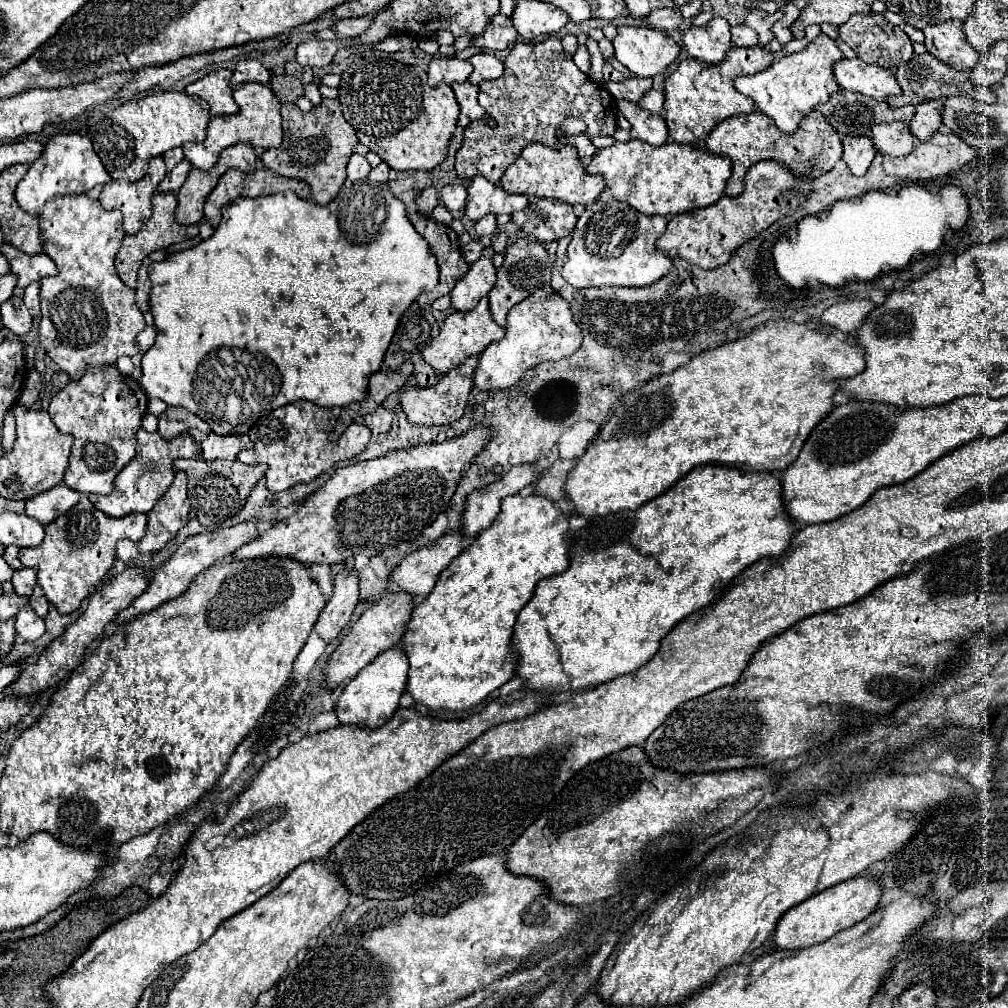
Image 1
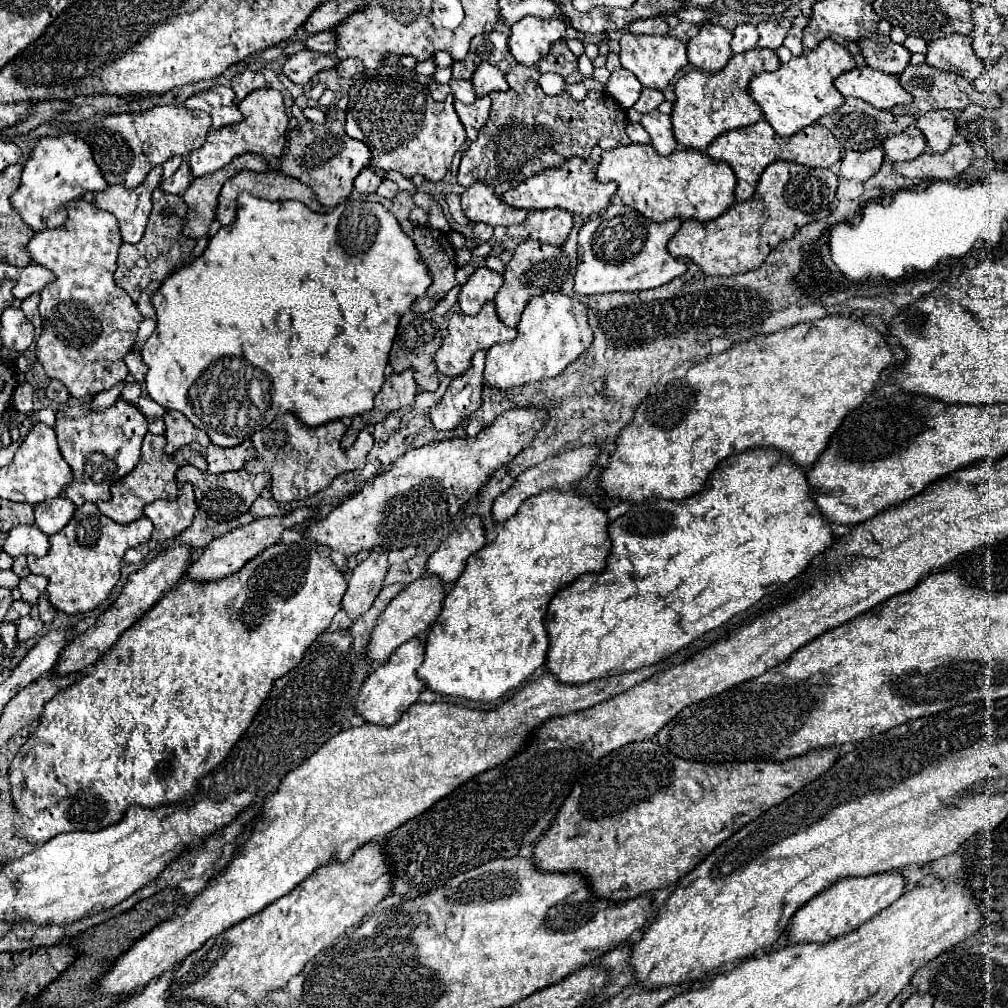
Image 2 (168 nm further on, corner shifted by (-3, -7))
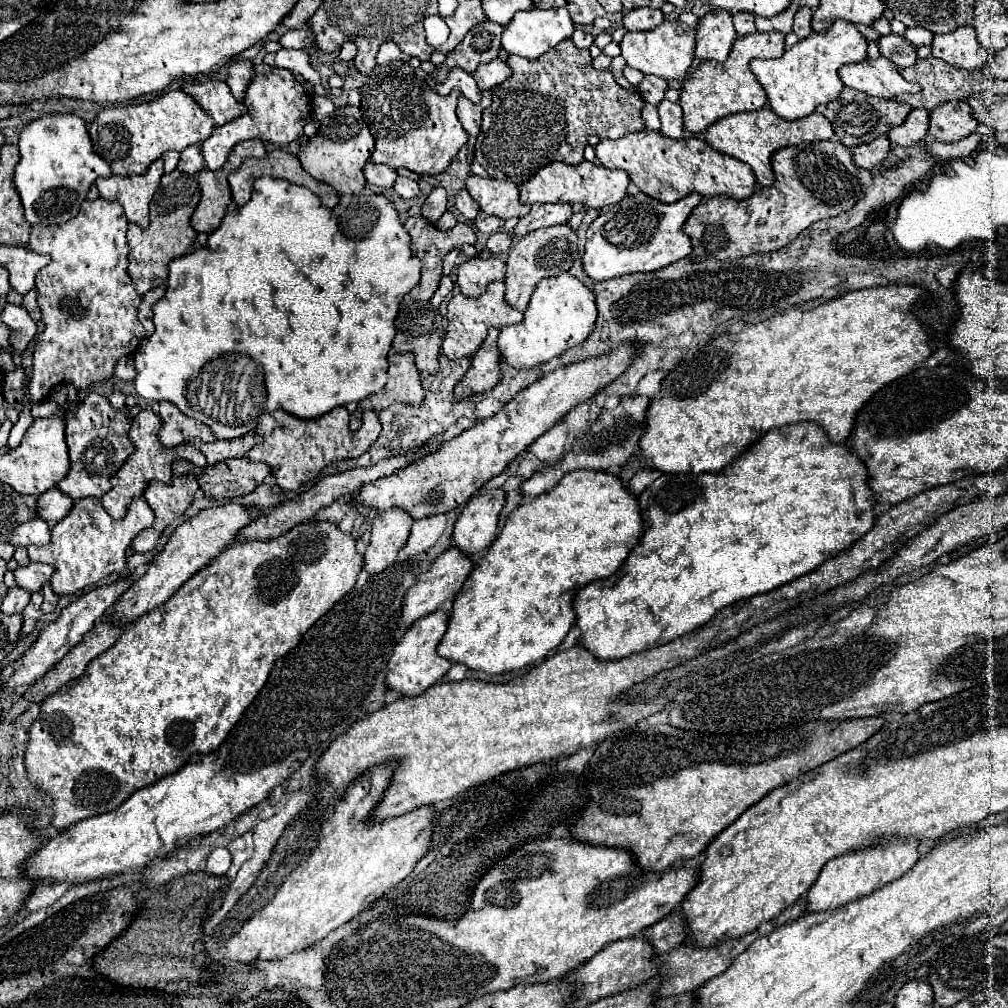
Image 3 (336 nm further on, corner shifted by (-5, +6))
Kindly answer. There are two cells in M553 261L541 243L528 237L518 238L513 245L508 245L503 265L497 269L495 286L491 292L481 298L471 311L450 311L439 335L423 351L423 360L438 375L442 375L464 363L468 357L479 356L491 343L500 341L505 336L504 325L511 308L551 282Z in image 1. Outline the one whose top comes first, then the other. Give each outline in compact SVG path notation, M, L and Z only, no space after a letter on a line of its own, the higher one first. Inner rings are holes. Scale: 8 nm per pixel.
M528 237L518 238L513 245L508 245L503 265L497 269L495 286L488 294L493 320L500 327L504 327L506 324L508 312L514 305L521 303L537 289L543 288L551 282L553 261L554 259L548 255L541 243L528 239Z
M488 296L481 298L477 306L471 311L465 313L450 311L450 314L444 321L445 323L440 328L441 332L439 335L423 351L423 360L430 367L433 367L438 375L451 371L460 363L464 363L468 357L479 356L487 346L495 341L500 341L505 336L505 328L500 327L493 320Z

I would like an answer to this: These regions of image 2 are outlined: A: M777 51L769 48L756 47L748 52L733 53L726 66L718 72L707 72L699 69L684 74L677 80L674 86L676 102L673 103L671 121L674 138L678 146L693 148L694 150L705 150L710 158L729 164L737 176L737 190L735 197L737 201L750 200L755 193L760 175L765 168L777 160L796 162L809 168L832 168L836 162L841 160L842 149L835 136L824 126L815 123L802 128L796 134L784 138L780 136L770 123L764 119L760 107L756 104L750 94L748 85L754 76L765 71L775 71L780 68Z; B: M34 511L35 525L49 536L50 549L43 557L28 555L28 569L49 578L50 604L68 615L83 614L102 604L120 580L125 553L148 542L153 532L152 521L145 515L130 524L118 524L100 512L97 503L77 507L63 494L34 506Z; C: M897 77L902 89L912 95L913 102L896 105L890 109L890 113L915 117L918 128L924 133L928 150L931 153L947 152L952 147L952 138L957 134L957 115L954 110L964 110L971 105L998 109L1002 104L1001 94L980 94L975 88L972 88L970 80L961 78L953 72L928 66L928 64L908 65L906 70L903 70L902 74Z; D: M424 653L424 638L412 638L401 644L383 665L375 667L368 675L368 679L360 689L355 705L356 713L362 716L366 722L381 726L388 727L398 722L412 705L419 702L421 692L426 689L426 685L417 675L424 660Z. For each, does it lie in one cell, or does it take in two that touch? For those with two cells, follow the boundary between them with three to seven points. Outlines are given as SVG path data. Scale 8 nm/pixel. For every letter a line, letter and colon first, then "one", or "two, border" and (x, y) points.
A: two, border (763, 118), (742, 127), (728, 129), (720, 133), (706, 149)
B: two, border (76, 506), (70, 519), (49, 537)
C: two, border (953, 111), (947, 108), (933, 109), (916, 118)
D: one

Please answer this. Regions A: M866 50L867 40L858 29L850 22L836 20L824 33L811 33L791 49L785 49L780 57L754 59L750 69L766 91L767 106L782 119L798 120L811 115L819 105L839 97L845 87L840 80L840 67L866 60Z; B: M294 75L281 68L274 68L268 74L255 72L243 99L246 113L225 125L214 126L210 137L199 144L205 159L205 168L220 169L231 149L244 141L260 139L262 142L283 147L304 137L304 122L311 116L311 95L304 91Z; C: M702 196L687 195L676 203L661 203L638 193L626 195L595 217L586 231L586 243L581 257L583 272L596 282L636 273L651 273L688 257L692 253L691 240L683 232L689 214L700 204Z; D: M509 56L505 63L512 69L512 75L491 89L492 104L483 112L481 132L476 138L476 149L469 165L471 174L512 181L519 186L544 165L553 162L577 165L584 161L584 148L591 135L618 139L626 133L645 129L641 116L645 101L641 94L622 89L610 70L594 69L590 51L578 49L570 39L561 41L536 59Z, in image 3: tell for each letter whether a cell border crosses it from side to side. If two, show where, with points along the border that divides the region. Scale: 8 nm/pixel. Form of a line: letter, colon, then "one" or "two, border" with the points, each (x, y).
A: one
B: one
C: one
D: one

